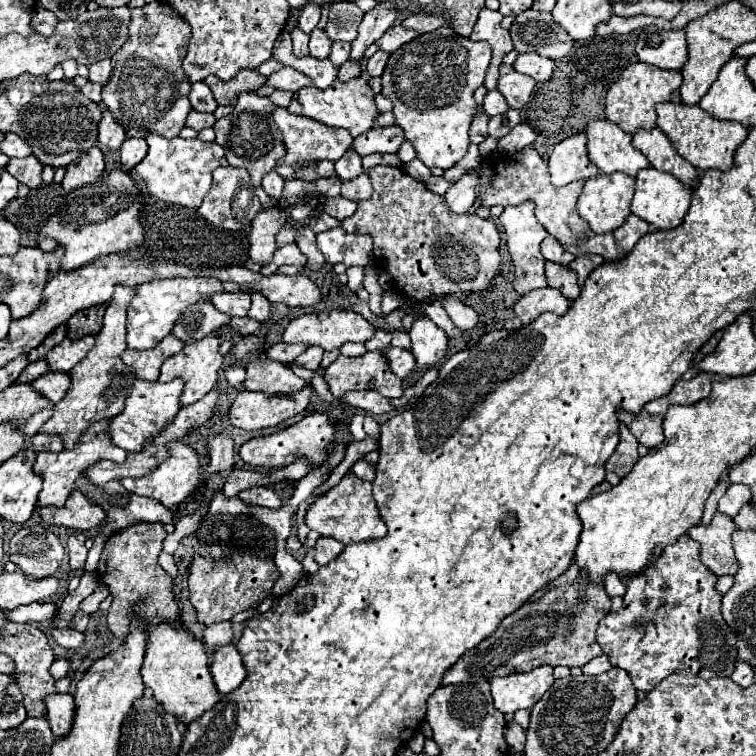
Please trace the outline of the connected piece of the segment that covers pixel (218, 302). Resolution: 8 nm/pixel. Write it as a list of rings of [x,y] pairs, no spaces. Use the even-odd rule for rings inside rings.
[[[223,292],[219,296],[213,296],[211,304],[229,316],[247,316],[251,308],[251,298],[245,292]]]

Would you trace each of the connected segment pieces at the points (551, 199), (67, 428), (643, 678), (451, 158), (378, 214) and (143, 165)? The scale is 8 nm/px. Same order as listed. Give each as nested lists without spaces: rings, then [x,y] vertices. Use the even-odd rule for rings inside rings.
[[[523,148],[517,154],[493,154],[491,158],[483,160],[481,172],[481,184],[477,186],[477,196],[481,196],[483,206],[509,206],[509,204],[521,204],[525,200],[535,202],[535,214],[537,220],[549,230],[551,236],[555,236],[567,252],[573,252],[575,256],[583,254],[601,254],[607,262],[617,260],[621,256],[619,246],[613,238],[613,234],[595,234],[585,220],[575,212],[577,210],[577,198],[583,190],[583,180],[577,180],[573,184],[567,184],[563,188],[557,188],[549,180],[549,172],[545,168],[547,164],[541,160],[535,148]]]
[[[117,284],[115,294],[109,302],[109,308],[105,310],[103,328],[97,334],[95,346],[69,372],[71,388],[69,388],[67,396],[59,404],[55,404],[53,416],[41,426],[41,432],[63,436],[67,450],[73,450],[79,444],[79,440],[85,434],[85,428],[89,428],[89,424],[95,424],[99,420],[121,414],[125,408],[125,398],[129,394],[129,388],[133,388],[133,384],[137,382],[137,376],[133,376],[133,372],[129,372],[129,368],[125,368],[125,364],[121,364],[121,358],[119,358],[119,354],[127,348],[125,320],[127,320],[127,306],[129,306],[129,300],[133,300],[133,294],[137,294],[135,286]]]
[[[687,534],[681,536],[675,544],[667,546],[653,566],[629,578],[623,608],[619,612],[607,614],[605,620],[599,622],[597,642],[613,666],[629,672],[637,690],[651,692],[663,678],[677,670],[689,670],[699,678],[729,676],[733,672],[737,662],[735,636],[721,616],[721,596],[715,592],[715,582],[717,576],[699,560],[699,544]]]
[[[447,28],[435,30],[429,38],[415,38],[409,44],[403,44],[397,52],[389,56],[385,72],[381,76],[383,90],[381,94],[393,102],[395,124],[405,132],[405,138],[413,144],[417,158],[427,168],[451,168],[455,166],[469,148],[469,128],[475,116],[475,100],[473,92],[483,84],[485,72],[491,60],[489,44],[473,42],[469,38],[453,38],[453,32]]]
[[[375,166],[369,170],[373,182],[373,196],[359,202],[353,216],[341,222],[343,230],[351,234],[369,234],[373,238],[373,258],[381,270],[385,270],[395,280],[399,292],[407,292],[409,300],[423,302],[427,298],[439,298],[443,294],[471,294],[481,292],[497,276],[501,264],[499,256],[499,232],[493,220],[483,220],[477,214],[457,214],[447,204],[445,198],[427,190],[423,182],[403,174],[401,168]]]
[[[149,136],[147,138],[147,156],[135,166],[135,172],[145,182],[147,190],[169,204],[177,204],[183,208],[199,208],[205,194],[211,188],[211,172],[219,166],[219,160],[225,156],[223,148],[217,142],[203,142],[199,138],[183,140],[183,138],[165,138],[165,136]]]

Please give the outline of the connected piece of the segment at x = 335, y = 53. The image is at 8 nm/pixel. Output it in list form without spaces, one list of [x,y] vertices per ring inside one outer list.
[[[333,42],[331,54],[329,54],[331,64],[333,66],[341,66],[349,58],[349,52],[351,52],[351,44],[349,42]]]

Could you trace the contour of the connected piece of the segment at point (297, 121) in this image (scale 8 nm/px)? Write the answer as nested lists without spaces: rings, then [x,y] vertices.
[[[277,106],[273,110],[273,120],[283,134],[283,144],[285,144],[285,156],[275,164],[275,168],[283,166],[283,164],[299,168],[299,166],[307,166],[307,164],[315,164],[315,162],[323,162],[323,160],[337,162],[349,150],[349,146],[353,142],[353,136],[349,136],[349,132],[345,132],[343,128],[323,126],[317,120],[309,120],[299,114],[291,114],[287,108],[281,108],[281,106]]]

